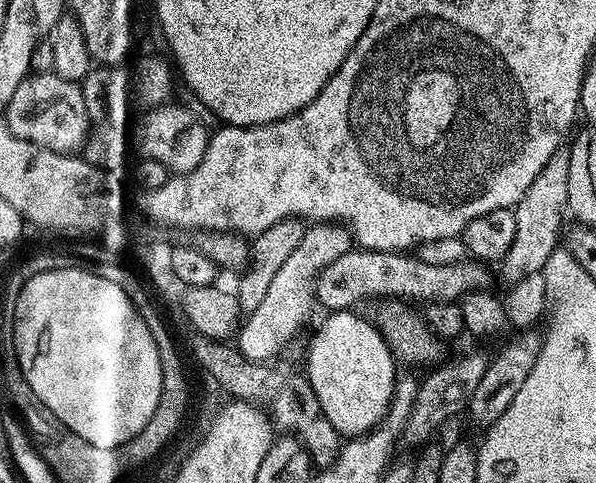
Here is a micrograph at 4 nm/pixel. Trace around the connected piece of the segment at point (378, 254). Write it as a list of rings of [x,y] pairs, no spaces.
[[[352,249],[343,253],[341,257],[335,257],[334,261],[327,265],[318,274],[316,279],[316,302],[329,307],[330,312],[343,311],[352,308],[353,303],[365,299],[371,295],[411,295],[424,301],[457,301],[466,293],[474,289],[485,289],[490,285],[489,275],[484,271],[482,264],[477,261],[462,261],[447,265],[427,265],[419,257],[413,259],[409,253],[400,251],[366,251],[364,249]]]

